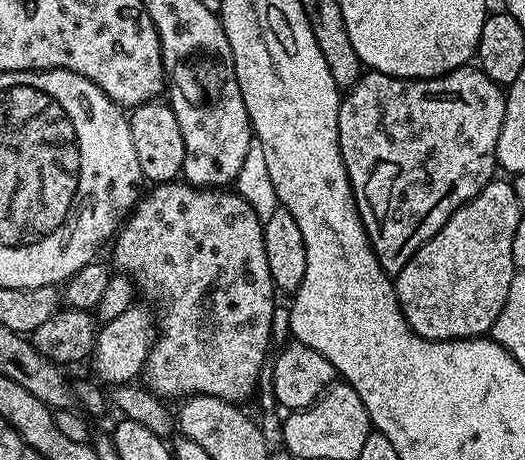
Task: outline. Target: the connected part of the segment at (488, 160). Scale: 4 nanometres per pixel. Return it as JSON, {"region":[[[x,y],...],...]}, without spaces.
{"region":[[[466,65],[457,71],[437,75],[433,79],[396,79],[393,75],[384,75],[378,71],[366,70],[353,87],[344,92],[339,109],[339,149],[347,177],[353,186],[353,196],[357,202],[357,212],[365,226],[365,236],[373,247],[379,265],[390,277],[395,277],[411,261],[411,257],[427,242],[445,222],[465,203],[470,203],[476,195],[494,178],[493,169],[498,166],[496,145],[499,141],[501,126],[504,123],[506,92],[495,81],[491,81],[485,72],[473,65]]]}

